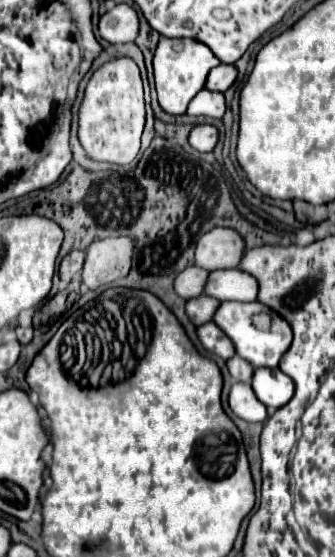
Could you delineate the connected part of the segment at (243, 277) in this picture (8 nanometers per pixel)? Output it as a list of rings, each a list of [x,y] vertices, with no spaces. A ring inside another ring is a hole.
[[[230,268],[230,270],[214,270],[208,276],[204,294],[226,302],[226,300],[236,300],[236,302],[254,302],[256,294],[258,294],[258,284],[256,280],[238,270],[238,268]]]

